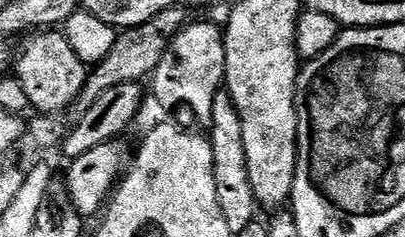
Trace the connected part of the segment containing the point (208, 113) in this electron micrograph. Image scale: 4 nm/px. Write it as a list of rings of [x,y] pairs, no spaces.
[[[189,21],[183,30],[178,32],[156,71],[150,76],[152,90],[160,102],[181,102],[192,109],[196,118],[201,118],[204,124],[211,123],[214,112],[214,96],[224,86],[224,69],[226,68],[226,48],[224,47],[224,30],[212,22]]]

